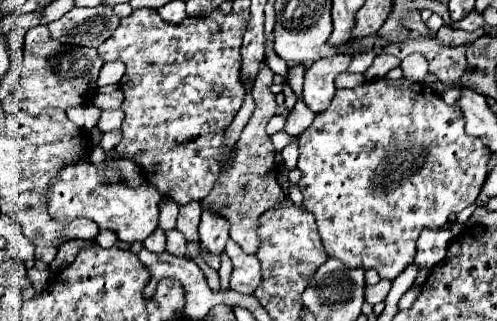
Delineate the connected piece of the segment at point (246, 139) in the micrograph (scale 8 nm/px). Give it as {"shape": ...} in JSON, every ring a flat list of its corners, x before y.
{"shape":[[263,67,259,71,257,83,253,85,253,101,255,101,255,111,245,125,231,157,231,165,227,165,221,175,217,177,217,183,213,185,211,193,201,201,203,209,209,209,211,213,217,213,229,221,229,237,245,251,245,253,255,253,257,251,257,223,259,217,269,209,281,203,285,199,281,187,277,185,275,177,275,147,271,139,265,133,267,121,275,115,277,103,275,95,271,93,271,69]]}

